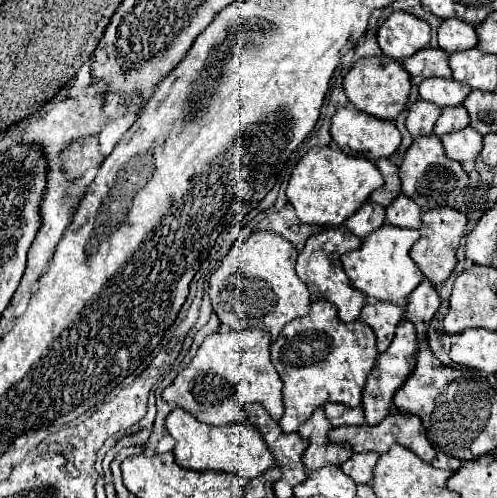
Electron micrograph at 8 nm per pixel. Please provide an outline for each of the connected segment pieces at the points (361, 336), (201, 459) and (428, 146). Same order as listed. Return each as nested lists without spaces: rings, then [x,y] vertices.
[[[315,300],[303,318],[289,322],[279,338],[271,342],[271,360],[277,364],[283,380],[285,412],[279,420],[283,432],[297,432],[309,420],[315,408],[325,402],[339,402],[345,406],[361,406],[363,386],[377,360],[375,334],[361,320],[343,324],[337,318],[335,306],[325,300]]]
[[[175,408],[165,418],[167,432],[177,440],[173,454],[179,466],[189,470],[219,470],[219,472],[233,472],[243,480],[251,480],[261,476],[265,470],[275,466],[271,452],[267,452],[267,444],[259,436],[259,430],[251,424],[229,424],[229,426],[207,426],[193,418],[183,408]]]
[[[423,136],[415,138],[409,150],[403,156],[403,164],[399,168],[401,178],[401,192],[415,200],[423,210],[439,208],[439,206],[455,206],[455,198],[467,188],[469,176],[463,172],[459,162],[453,162],[445,156],[443,144],[437,136]]]

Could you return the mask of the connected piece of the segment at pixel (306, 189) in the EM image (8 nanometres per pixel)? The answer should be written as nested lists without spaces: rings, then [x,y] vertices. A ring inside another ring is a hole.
[[[315,146],[295,166],[287,184],[287,198],[293,204],[299,220],[317,226],[339,226],[355,210],[359,210],[369,194],[383,186],[383,176],[367,158],[347,156],[339,148]]]

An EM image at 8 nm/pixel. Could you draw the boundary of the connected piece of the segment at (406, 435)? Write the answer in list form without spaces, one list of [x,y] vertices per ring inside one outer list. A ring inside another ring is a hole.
[[[389,414],[381,424],[377,426],[339,426],[339,428],[333,428],[329,432],[329,440],[333,444],[343,444],[343,442],[349,442],[353,452],[387,452],[393,444],[399,444],[399,446],[405,446],[409,450],[413,450],[423,462],[431,462],[435,458],[435,450],[433,446],[427,442],[427,436],[423,432],[423,426],[421,426],[421,420],[417,416],[409,416],[409,414]]]

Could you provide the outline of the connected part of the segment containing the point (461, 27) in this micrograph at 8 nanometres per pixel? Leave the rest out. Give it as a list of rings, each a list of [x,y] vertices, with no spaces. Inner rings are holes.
[[[443,20],[443,24],[437,30],[439,46],[447,54],[459,52],[459,50],[471,50],[477,46],[477,34],[471,24],[463,24],[463,20]]]

